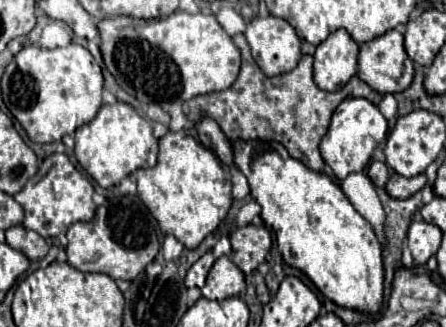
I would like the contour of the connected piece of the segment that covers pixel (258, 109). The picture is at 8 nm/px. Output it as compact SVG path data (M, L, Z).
M234 34L232 42L242 52L242 68L240 68L240 76L236 78L236 82L222 92L196 96L182 104L188 120L198 122L200 118L204 118L208 114L210 118L214 118L218 122L222 132L232 142L236 142L236 140L272 142L274 140L274 142L284 144L288 154L292 158L300 160L302 164L306 164L310 170L324 172L324 160L320 156L318 144L328 130L330 116L332 116L334 108L344 98L350 98L350 96L366 98L372 104L378 104L384 98L380 92L374 92L368 84L362 84L362 80L358 80L358 76L350 78L350 82L338 92L320 90L312 80L312 56L302 56L294 70L268 78L264 72L260 72L258 64L254 62L244 34Z

